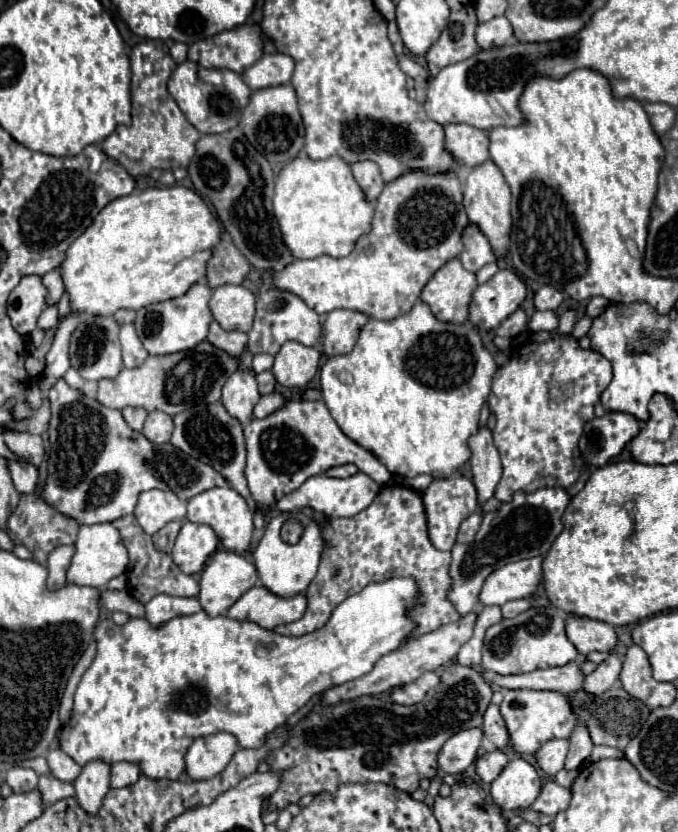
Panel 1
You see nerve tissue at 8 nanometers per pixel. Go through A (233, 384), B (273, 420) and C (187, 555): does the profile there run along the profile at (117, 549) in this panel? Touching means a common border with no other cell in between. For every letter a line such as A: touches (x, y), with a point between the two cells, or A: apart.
A: apart
B: apart
C: apart

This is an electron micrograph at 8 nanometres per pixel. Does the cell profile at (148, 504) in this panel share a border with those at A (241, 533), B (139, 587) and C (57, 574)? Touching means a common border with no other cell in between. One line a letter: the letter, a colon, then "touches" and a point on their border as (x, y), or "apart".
A: touches (186, 511)
B: touches (140, 525)
C: apart

